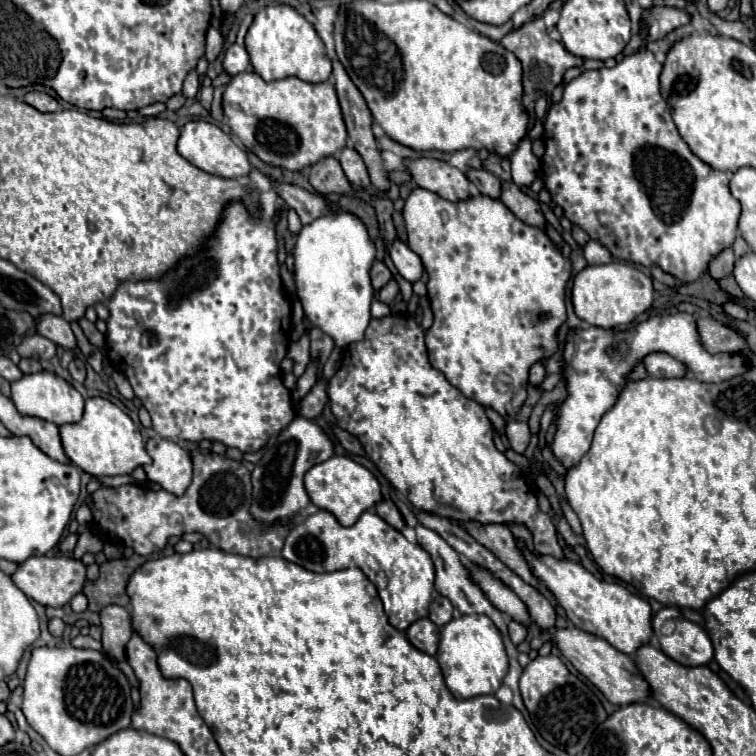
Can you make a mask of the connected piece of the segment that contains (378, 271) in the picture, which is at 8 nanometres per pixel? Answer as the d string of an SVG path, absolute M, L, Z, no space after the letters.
M374 262L374 266L372 266L372 286L378 290L378 288L386 286L390 280L392 280L392 272L388 270L388 266L382 264L382 262Z

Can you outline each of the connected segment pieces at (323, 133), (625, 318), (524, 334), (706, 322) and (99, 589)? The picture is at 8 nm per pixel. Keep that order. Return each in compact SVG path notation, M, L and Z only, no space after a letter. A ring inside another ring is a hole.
M242 72L226 86L222 108L240 144L262 162L278 168L302 170L346 146L348 132L330 82L310 84L300 78L266 82L256 72Z
M610 262L600 266L586 266L574 278L572 304L580 320L598 328L614 328L630 324L636 316L646 312L654 302L652 278L626 262Z
M414 188L402 214L408 246L422 258L430 276L428 300L434 320L424 338L430 364L466 398L496 410L508 420L510 404L514 402L514 412L520 408L524 398L520 390L528 382L530 368L558 352L558 328L566 322L566 284L572 276L570 258L562 256L542 228L528 226L514 216L500 198L474 194L466 200L448 202L434 192ZM500 376L506 376L506 390L496 388Z
M700 316L696 320L700 340L704 342L706 350L712 354L718 352L740 352L746 348L746 340L732 328L720 324L712 316Z
M132 554L128 558L114 558L106 560L100 564L100 576L96 582L86 580L84 584L84 594L88 598L88 610L100 612L108 604L118 604L118 606L128 606L128 596L126 596L126 582L130 574L148 560L148 556L138 556Z

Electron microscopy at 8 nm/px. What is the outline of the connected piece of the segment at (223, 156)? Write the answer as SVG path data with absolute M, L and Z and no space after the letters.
M190 120L182 126L180 138L178 138L178 152L182 158L198 166L200 170L214 176L222 176L222 178L248 176L248 172L252 170L246 152L228 134L224 134L216 124L210 124L206 120Z

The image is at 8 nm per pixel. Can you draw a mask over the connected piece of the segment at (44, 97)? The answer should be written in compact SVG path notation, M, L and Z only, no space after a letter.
M28 92L24 96L24 100L30 106L34 106L36 110L40 110L40 112L56 112L56 110L60 110L60 104L52 96L48 96L46 92Z

